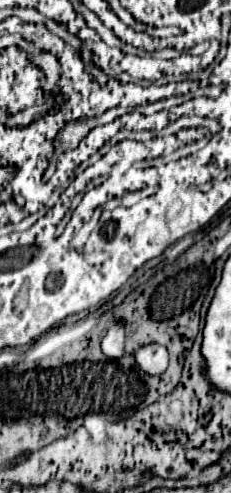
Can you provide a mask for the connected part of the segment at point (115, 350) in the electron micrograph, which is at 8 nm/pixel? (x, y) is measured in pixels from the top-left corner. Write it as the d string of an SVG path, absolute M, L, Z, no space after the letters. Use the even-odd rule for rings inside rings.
M117 321L107 329L107 333L105 333L103 341L101 341L103 353L109 359L119 359L123 355L123 339L125 339L125 323Z

